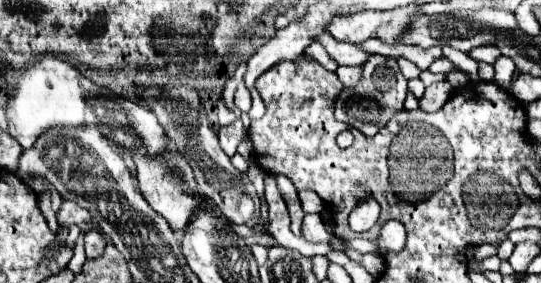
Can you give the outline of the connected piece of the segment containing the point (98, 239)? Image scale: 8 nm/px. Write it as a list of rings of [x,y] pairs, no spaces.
[[[94,224],[94,230],[86,232],[86,258],[100,258],[106,248],[106,234]]]

